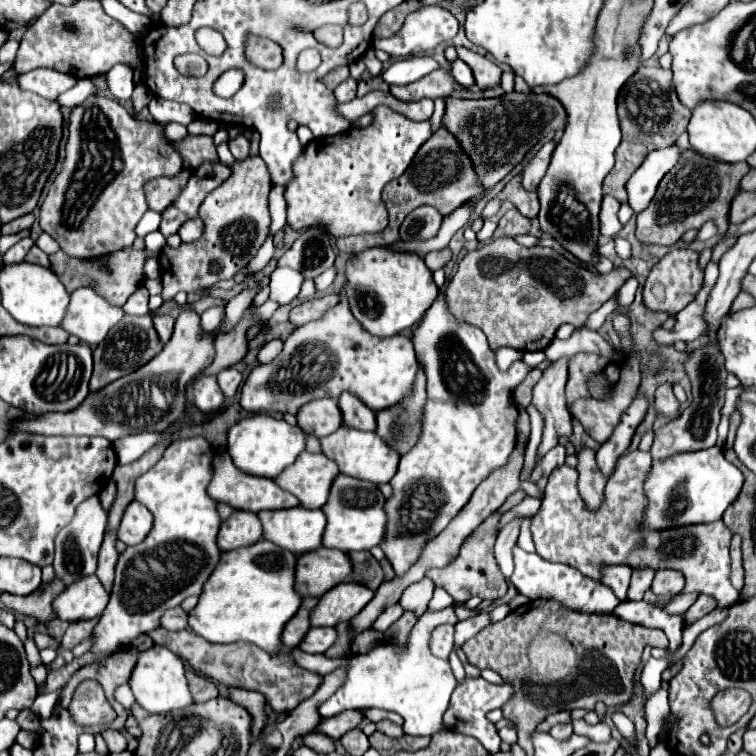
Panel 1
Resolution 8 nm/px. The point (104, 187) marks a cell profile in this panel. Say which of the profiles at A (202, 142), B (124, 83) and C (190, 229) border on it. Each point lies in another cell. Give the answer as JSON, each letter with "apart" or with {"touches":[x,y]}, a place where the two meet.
{"A":{"touches":[181,156]},"B":{"touches":[115,98]},"C":"apart"}

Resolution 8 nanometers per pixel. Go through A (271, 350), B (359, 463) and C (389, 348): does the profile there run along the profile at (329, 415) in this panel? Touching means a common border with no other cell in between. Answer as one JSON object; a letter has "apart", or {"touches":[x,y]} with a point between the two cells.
{"A":"apart","B":{"touches":[331,432]},"C":{"touches":[316,399]}}

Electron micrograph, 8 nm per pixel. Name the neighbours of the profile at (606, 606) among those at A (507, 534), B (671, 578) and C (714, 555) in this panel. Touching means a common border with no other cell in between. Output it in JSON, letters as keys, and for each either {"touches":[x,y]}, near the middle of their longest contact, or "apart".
{"A":{"touches":[512,560]},"B":"apart","C":{"touches":[567,565]}}

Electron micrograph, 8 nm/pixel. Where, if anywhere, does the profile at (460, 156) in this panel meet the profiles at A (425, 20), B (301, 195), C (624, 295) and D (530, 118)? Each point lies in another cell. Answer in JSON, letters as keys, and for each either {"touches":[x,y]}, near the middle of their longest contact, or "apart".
{"A":"apart","B":{"touches":[383,200]},"C":"apart","D":{"touches":[466,153]}}

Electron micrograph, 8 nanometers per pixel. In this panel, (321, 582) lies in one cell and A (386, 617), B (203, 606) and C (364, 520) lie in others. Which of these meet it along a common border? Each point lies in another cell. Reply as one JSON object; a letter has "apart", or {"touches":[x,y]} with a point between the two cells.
{"A":"apart","B":{"touches":[295,578]},"C":{"touches":[336,549]}}

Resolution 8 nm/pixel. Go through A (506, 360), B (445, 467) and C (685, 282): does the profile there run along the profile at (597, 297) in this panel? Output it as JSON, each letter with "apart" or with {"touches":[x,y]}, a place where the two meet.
{"A":{"touches":[510,348]},"B":{"touches":[467,322]},"C":"apart"}

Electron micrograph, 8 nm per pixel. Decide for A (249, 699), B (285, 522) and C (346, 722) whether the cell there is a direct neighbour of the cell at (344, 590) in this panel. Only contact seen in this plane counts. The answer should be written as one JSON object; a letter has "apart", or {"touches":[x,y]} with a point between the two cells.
{"A":"apart","B":"apart","C":"apart"}

